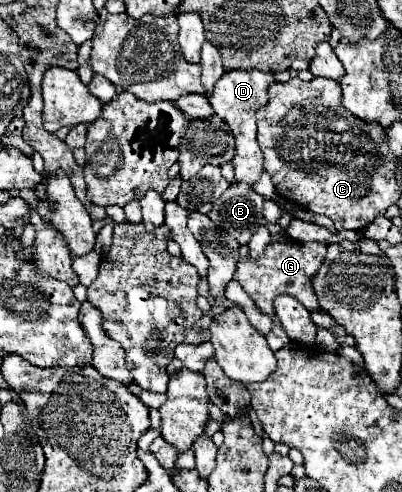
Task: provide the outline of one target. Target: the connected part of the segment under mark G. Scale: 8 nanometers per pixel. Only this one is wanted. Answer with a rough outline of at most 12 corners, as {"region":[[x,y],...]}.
{"region":[[278,241],[238,261],[234,279],[276,317],[292,295],[322,311],[312,289],[328,243]]}

